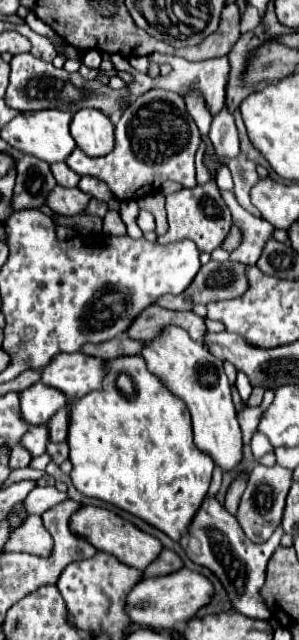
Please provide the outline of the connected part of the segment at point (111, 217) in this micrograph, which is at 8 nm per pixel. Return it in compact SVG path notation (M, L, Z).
M106 212L106 216L104 216L104 232L110 234L110 236L126 234L126 224L122 222L118 212Z

